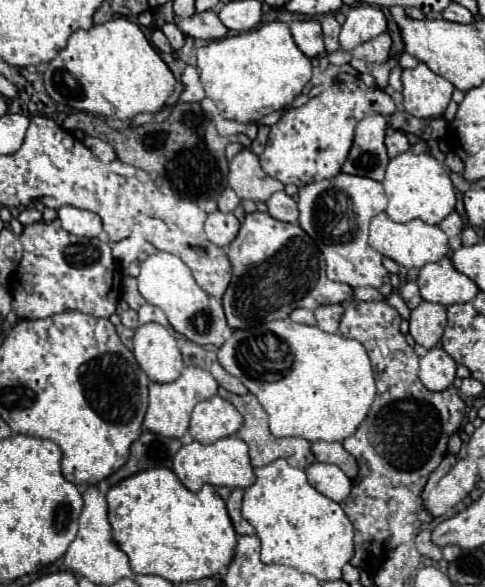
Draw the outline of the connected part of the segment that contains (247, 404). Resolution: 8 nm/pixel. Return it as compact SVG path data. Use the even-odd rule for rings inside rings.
M220 388L220 390L218 390L218 396L222 396L222 398L228 400L228 402L232 402L234 408L242 414L244 424L242 424L242 428L236 432L236 436L242 438L242 440L248 444L248 448L250 448L250 460L252 460L252 466L254 466L254 468L256 468L256 466L270 464L270 462L274 462L274 460L278 460L278 458L284 458L284 460L288 460L292 466L302 468L302 470L314 462L314 456L312 456L312 452L310 452L310 442L308 442L308 440L304 440L304 438L276 438L276 436L272 436L272 432L270 432L270 428L268 428L268 414L264 412L264 408L260 406L260 402L256 400L254 394L248 392L248 394L244 394L244 396L238 396L238 394L232 394L232 392Z

